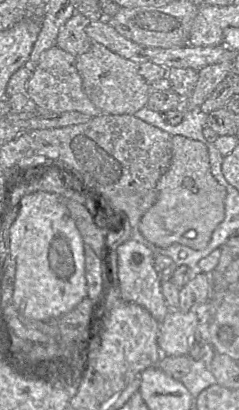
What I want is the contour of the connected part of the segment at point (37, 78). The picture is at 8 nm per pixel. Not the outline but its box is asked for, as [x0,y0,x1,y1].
[26,45,103,117]

